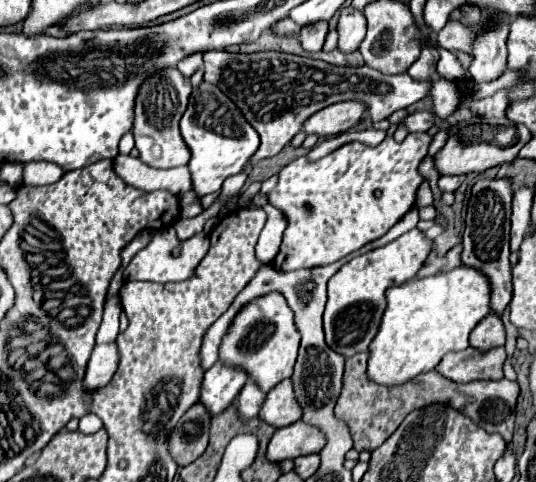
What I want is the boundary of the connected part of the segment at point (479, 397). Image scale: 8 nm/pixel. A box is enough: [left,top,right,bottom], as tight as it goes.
[336,352,520,450]

